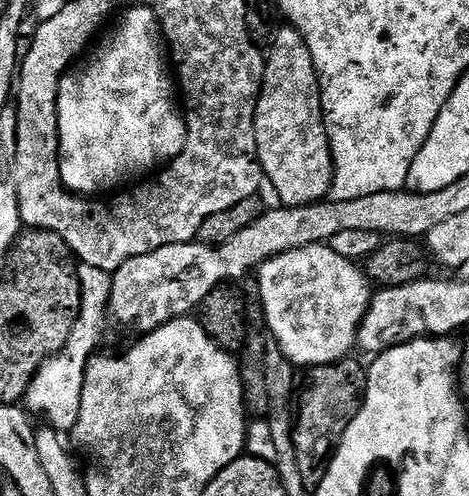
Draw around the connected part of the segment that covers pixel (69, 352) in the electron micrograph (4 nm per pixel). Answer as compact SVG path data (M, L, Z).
M80 263L77 269L77 275L80 280L80 314L77 317L75 326L72 329L71 336L60 354L51 357L43 363L33 382L28 386L28 391L23 399L30 415L38 419L46 418L48 425L58 432L72 432L75 424L79 420L79 408L81 407L81 397L83 396L83 380L85 379L86 364L89 359L98 351L97 346L100 344L105 334L105 324L109 322L108 304L111 294L112 275L103 272L101 269L91 268L90 265Z

